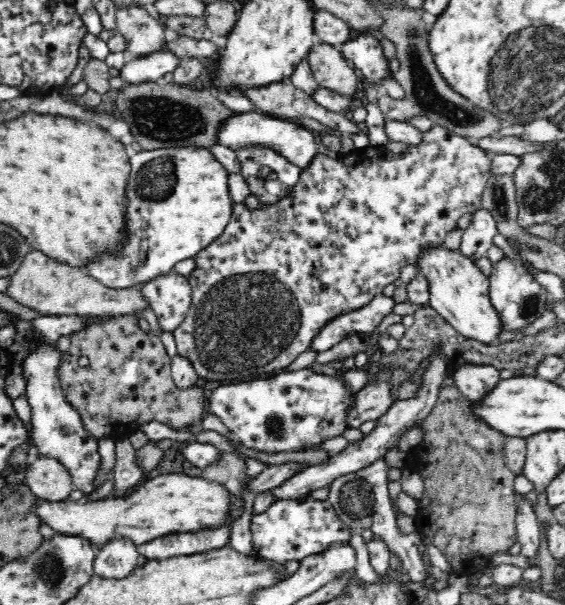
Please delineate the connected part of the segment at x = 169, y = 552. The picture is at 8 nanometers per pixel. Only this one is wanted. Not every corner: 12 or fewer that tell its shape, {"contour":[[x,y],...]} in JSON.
{"contour":[[230,497],[226,517],[214,528],[172,533],[138,546],[148,561],[222,549],[246,501]]}

